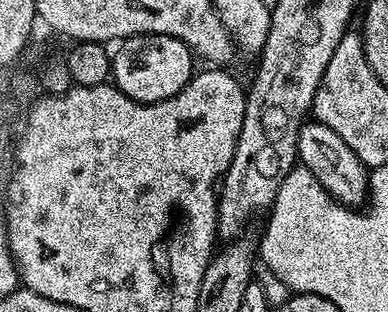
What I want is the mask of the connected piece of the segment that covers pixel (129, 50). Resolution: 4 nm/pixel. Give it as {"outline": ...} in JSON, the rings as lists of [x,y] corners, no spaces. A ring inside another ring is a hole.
{"outline":[[[139,33],[137,37],[125,37],[119,42],[117,49],[120,50],[111,54],[111,84],[122,91],[122,95],[143,105],[178,95],[178,91],[186,88],[194,75],[194,51],[189,45],[182,43],[182,39],[174,39],[170,35]]]}

